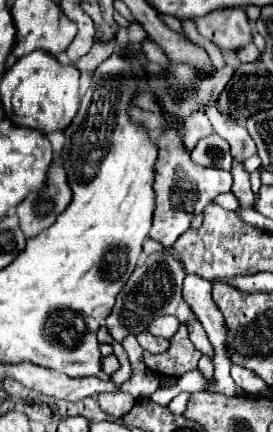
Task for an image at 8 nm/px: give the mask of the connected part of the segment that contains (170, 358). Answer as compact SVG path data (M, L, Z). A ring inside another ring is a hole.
M181 322L179 328L171 338L171 348L165 354L149 354L143 352L145 366L157 376L173 376L179 378L185 372L197 368L197 350L188 338L187 327Z

